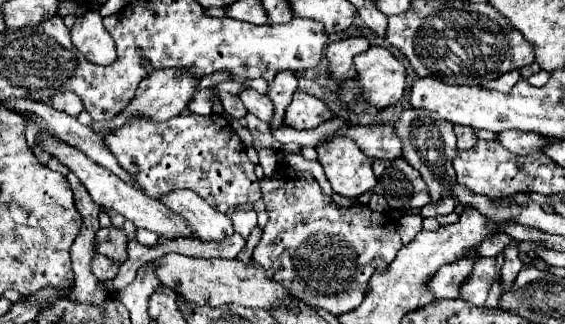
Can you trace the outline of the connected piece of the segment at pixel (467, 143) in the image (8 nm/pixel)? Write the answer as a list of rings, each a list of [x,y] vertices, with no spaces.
[[[454,126],[454,132],[456,132],[456,138],[458,138],[458,148],[460,150],[472,148],[476,144],[476,140],[478,140],[478,136],[476,136],[474,130],[464,130],[460,126]]]

